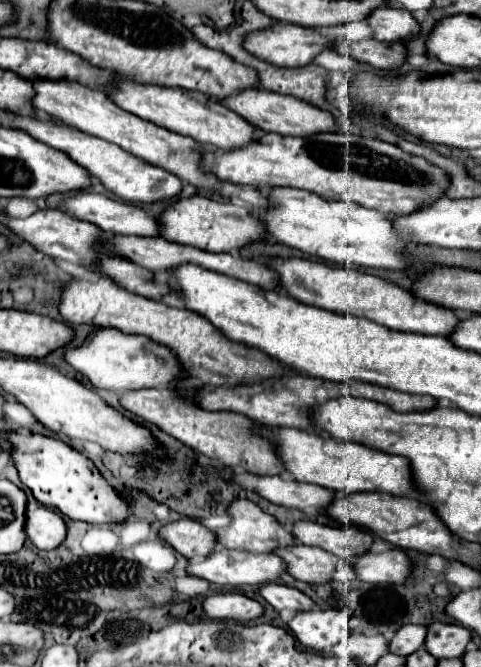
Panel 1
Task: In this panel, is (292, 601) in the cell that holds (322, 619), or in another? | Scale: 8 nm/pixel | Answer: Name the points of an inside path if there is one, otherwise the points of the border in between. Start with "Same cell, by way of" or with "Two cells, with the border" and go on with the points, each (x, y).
Two cells, with the border (286, 624), (298, 611), (305, 611), (315, 607)

